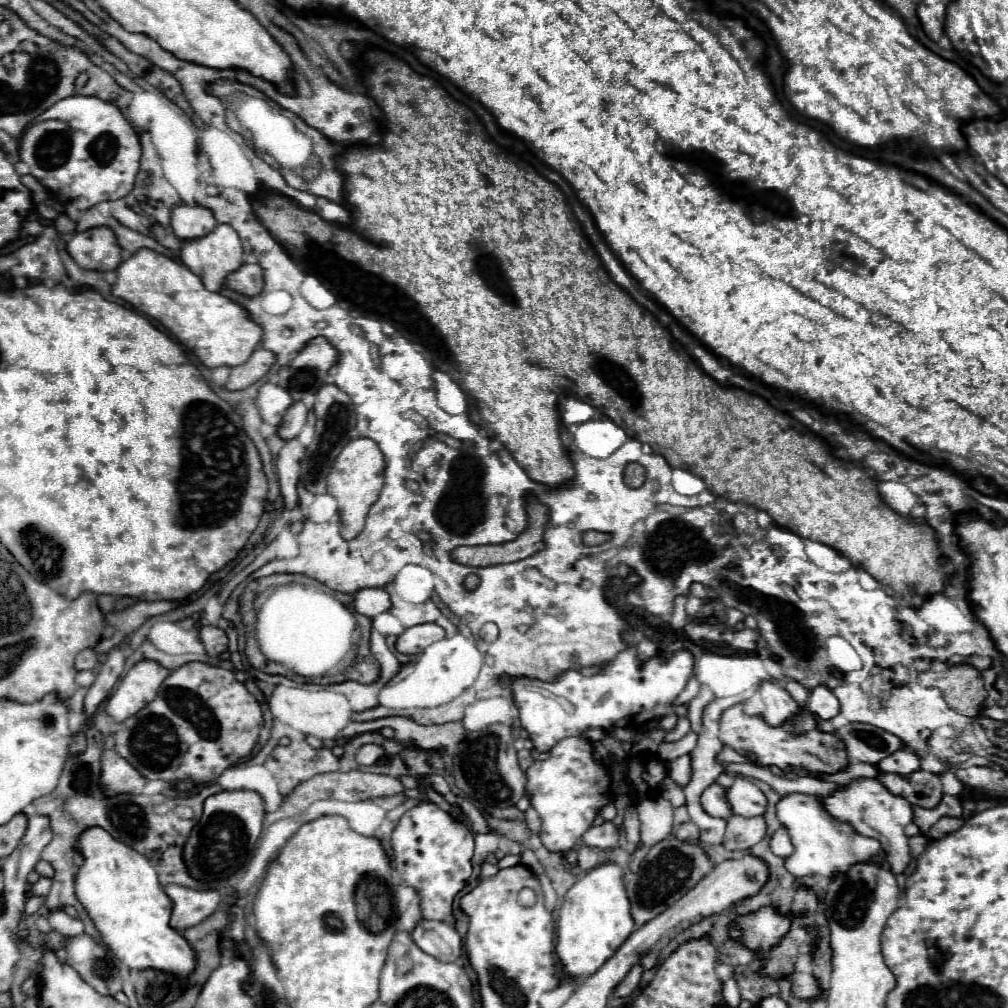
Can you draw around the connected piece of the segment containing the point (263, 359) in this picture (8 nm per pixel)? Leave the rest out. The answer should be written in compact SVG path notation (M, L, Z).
M258 348L252 352L252 356L248 358L248 362L234 366L230 380L226 382L224 388L228 390L244 390L248 386L252 386L254 382L258 382L276 362L276 354L266 350L266 348Z

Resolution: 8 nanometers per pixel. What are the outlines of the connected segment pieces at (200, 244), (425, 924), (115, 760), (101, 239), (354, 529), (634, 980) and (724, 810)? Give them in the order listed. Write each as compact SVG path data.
M218 224L212 232L208 232L202 238L196 240L182 240L180 246L180 258L182 262L198 276L202 276L202 282L206 284L206 288L210 290L222 290L224 280L230 272L234 272L234 268L238 268L238 264L242 264L244 260L244 250L242 250L242 242L236 234L236 230L228 224Z
M420 920L412 932L412 938L418 948L440 962L456 962L462 954L462 938L456 928L446 922Z
M104 750L100 760L100 788L106 796L118 796L118 794L140 794L146 780L118 756L114 750Z
M92 228L74 234L68 242L68 252L78 266L96 272L116 270L122 262L122 248L116 246L116 236L110 228Z
M358 438L358 440L348 442L346 448L336 458L336 462L332 464L326 486L328 486L328 494L338 500L340 536L344 540L352 540L362 532L366 514L380 496L382 472L384 472L384 456L370 438Z
M636 964L636 966L628 972L626 980L622 980L622 984L618 984L618 988L614 990L614 996L620 996L620 998L630 996L630 994L638 988L638 984L640 984L640 980L642 980L642 972L644 972L644 968L642 968L640 964Z
M712 784L702 794L702 806L710 816L718 816L718 818L730 818L732 816L732 806L726 798L726 788L722 788L720 784Z

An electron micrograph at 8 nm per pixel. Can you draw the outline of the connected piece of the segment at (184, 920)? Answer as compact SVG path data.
M168 884L164 890L174 902L170 924L180 932L206 920L220 904L220 892L216 890L192 890L178 884Z

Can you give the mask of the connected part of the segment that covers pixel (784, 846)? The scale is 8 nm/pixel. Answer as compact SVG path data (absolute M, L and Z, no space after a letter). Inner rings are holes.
M782 826L774 832L772 840L770 840L770 848L776 856L782 856L782 858L788 858L794 854L794 846L790 842L790 836L788 836L788 830Z

